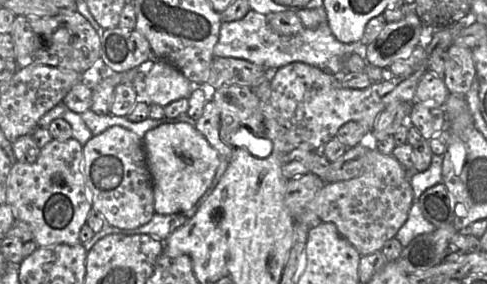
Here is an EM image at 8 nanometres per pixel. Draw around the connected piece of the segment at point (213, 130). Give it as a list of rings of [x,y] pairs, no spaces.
[[[207,101],[201,117],[196,121],[195,129],[205,137],[221,158],[229,160],[234,148],[220,138],[220,127],[221,115],[219,108],[215,102]]]

